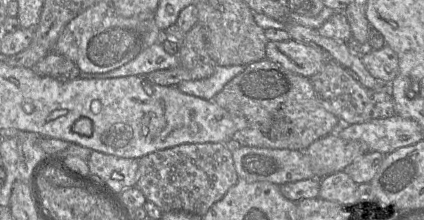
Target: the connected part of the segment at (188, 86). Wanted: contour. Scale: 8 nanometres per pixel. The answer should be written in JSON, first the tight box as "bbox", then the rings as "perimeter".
{"bbox":[176,66,246,100],"perimeter":[[[216,66],[214,73],[202,80],[184,81],[176,87],[182,93],[199,97],[205,100],[213,100],[215,95],[236,75],[241,73],[246,66]]]}

